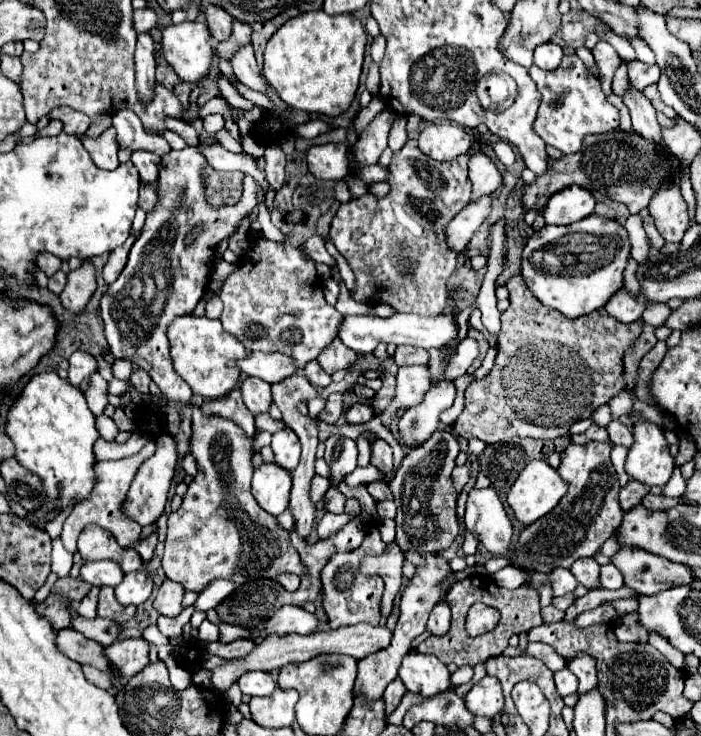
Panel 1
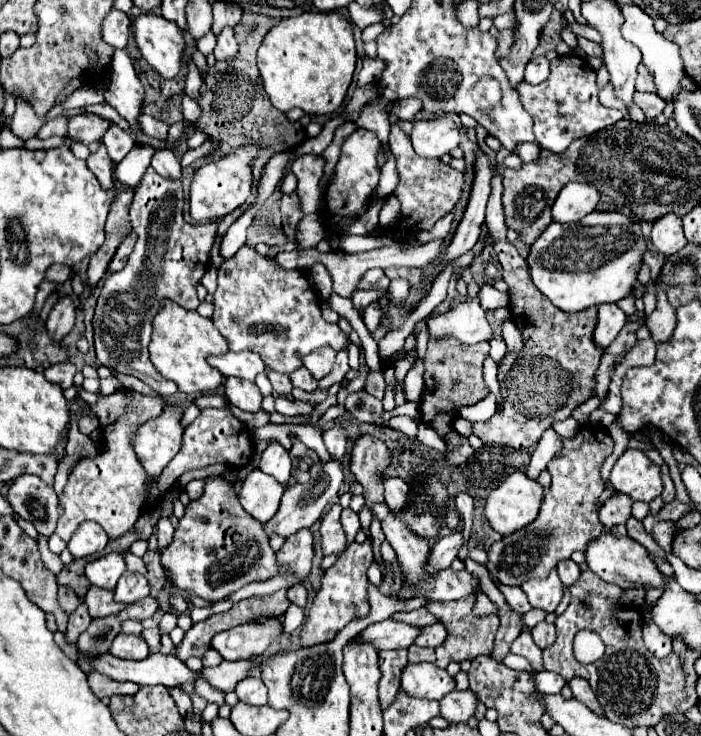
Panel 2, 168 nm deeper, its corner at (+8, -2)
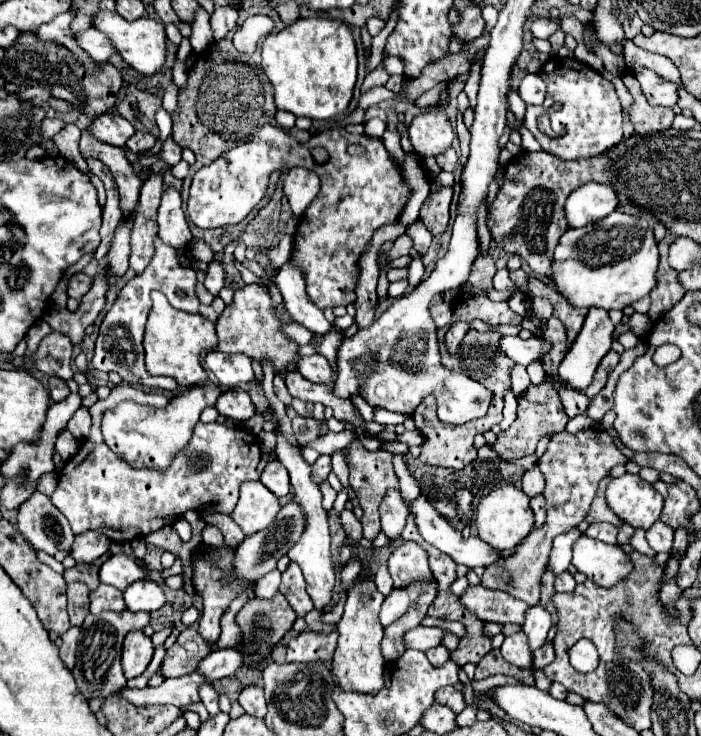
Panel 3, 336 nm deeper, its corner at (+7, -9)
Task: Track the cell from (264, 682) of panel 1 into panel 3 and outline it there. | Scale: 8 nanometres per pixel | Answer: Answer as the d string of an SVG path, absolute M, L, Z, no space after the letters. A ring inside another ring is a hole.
M246 686L240 696L238 696L240 706L244 708L246 714L256 716L256 718L264 718L266 716L266 698L264 698L264 690L260 686Z

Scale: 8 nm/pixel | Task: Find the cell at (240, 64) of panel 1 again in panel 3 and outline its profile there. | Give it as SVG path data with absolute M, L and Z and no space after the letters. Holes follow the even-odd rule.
M216 6L216 8L214 8L214 14L212 14L212 18L210 18L212 32L214 32L214 40L216 40L216 42L222 42L224 36L226 36L230 30L234 30L236 20L238 20L238 12L236 12L234 8Z

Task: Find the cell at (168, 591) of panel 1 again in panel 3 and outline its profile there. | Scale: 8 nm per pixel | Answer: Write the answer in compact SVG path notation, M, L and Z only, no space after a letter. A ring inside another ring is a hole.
M122 610L122 612L102 612L98 616L88 616L82 624L82 632L80 632L80 640L78 640L78 654L76 654L76 666L72 670L76 684L80 688L80 692L90 700L100 696L102 692L116 692L116 688L122 688L126 684L126 676L122 674L122 666L120 666L120 648L102 648L102 644L114 644L114 642L122 642L124 636L130 630L142 630L144 626L148 626L150 622L150 614L148 612L130 612L130 610Z

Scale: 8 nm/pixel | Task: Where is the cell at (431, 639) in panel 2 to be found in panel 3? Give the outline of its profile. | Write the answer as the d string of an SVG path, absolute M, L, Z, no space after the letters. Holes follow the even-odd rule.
M440 644L440 646L436 646L436 648L430 648L430 650L426 652L426 656L428 656L430 664L438 666L438 664L444 664L444 662L450 658L450 652L448 652L448 648L446 648L444 644Z

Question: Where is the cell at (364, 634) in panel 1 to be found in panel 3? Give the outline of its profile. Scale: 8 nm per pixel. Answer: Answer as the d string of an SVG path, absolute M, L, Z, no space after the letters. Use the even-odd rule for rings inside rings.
M418 626L418 628L408 630L404 634L404 646L426 652L428 648L434 648L436 644L440 644L442 642L442 636L444 636L444 630L440 630L440 628Z

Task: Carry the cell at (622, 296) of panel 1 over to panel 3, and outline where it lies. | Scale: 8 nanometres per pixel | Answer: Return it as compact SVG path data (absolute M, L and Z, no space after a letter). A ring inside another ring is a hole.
M590 308L580 336L574 340L572 348L568 350L558 368L558 374L566 380L570 388L588 388L600 360L612 348L612 334L614 322L610 320L608 312L600 308Z

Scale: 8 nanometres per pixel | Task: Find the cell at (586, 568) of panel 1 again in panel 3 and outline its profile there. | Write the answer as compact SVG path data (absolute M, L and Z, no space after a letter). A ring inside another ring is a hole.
M568 570L562 572L562 574L556 578L556 582L554 582L556 592L572 592L574 586L576 586L576 580L574 580L574 576L572 576Z

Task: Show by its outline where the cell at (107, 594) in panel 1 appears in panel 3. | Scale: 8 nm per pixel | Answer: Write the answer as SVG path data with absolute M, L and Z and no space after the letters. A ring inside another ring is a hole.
M100 584L92 594L90 594L90 614L100 614L106 610L114 610L120 612L124 610L124 598L122 592L116 588L108 588L104 584Z

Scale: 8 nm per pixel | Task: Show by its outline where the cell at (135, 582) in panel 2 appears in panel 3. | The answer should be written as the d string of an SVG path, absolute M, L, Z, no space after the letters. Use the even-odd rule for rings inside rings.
M144 578L144 580L138 580L138 582L130 584L124 590L124 602L126 602L126 608L132 610L132 612L138 612L138 610L154 612L154 610L164 606L166 596L154 580Z

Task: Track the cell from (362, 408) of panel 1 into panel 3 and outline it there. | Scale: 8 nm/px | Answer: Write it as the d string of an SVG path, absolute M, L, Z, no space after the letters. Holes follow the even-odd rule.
M320 456L316 460L316 464L312 466L312 480L316 484L320 484L322 480L326 480L326 476L332 472L332 458L330 456Z

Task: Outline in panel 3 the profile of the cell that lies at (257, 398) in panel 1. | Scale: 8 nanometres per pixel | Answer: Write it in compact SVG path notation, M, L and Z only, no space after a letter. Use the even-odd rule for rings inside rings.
M230 388L230 390L222 392L218 398L218 404L216 404L216 410L222 416L228 416L228 418L234 418L240 422L244 422L256 414L254 402L250 400L248 392L242 388Z

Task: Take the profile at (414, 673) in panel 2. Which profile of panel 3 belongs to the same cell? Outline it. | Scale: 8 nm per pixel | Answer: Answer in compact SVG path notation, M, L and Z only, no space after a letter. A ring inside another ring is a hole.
M444 686L444 688L436 690L434 698L436 698L438 704L444 704L444 706L452 708L456 714L460 714L466 708L466 702L464 702L462 692L458 692L454 686Z

